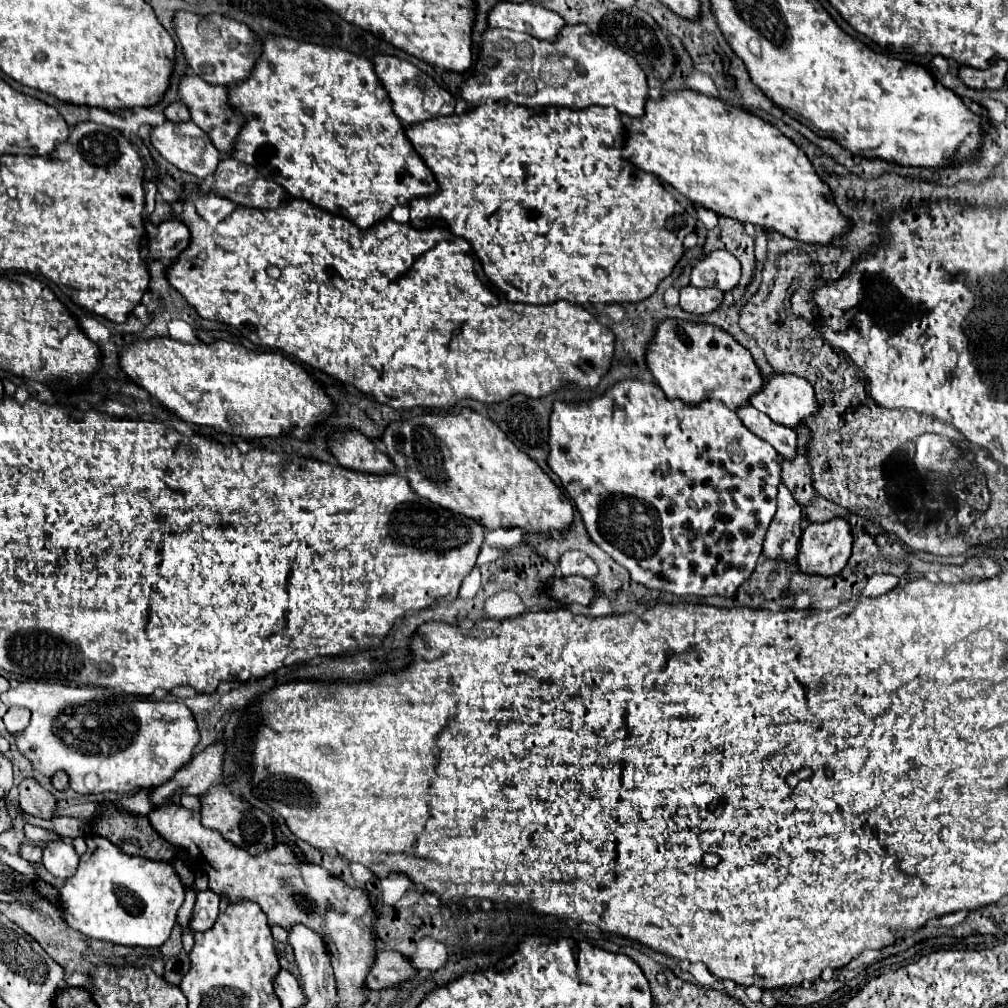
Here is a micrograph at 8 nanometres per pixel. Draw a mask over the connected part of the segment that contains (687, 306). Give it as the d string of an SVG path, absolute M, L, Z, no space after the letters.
M686 285L680 289L680 307L688 313L710 313L722 303L722 291L716 287L698 289L694 285Z

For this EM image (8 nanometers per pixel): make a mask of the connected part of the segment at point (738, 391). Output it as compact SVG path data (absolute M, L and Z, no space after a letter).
M680 319L660 321L646 347L646 365L666 397L682 399L684 403L718 399L728 409L736 411L748 405L748 397L754 391L762 389L762 373L752 355L734 341L734 337L710 323L688 323Z

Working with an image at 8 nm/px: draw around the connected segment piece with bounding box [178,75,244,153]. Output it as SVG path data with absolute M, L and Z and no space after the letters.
M184 75L178 83L178 93L182 97L182 101L188 105L190 109L190 115L192 115L192 121L204 129L208 133L208 137L212 139L214 147L218 151L224 151L224 153L230 153L232 151L232 143L234 143L234 137L238 135L244 119L240 115L236 115L230 105L228 105L228 89L224 85L210 85L206 81L202 81L200 77L196 75Z

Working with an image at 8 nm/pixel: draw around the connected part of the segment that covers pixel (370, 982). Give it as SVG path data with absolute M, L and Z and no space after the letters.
M378 949L374 957L374 965L368 971L366 987L368 989L384 989L394 987L414 975L414 967L408 963L404 955L398 955L390 949Z

